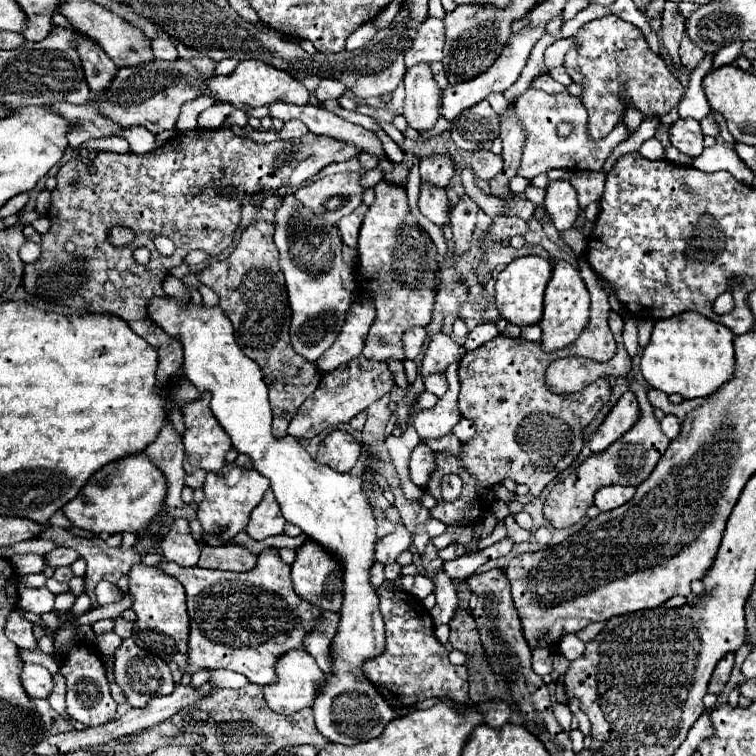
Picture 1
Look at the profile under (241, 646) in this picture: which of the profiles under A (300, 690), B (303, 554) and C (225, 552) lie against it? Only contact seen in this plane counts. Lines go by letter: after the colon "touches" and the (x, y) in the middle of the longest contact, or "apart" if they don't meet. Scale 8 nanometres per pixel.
A: touches (276, 663)
B: touches (299, 596)
C: touches (230, 570)

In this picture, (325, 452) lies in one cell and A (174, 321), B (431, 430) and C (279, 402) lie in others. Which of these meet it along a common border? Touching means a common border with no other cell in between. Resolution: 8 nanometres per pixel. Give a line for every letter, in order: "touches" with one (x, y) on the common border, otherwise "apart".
A: touches (329, 466)
B: apart
C: apart

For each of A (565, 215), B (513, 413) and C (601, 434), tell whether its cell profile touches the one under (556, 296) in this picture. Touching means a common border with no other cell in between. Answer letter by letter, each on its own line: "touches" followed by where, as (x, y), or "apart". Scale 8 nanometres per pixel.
A: apart
B: touches (565, 346)
C: apart

